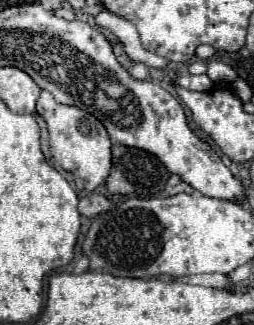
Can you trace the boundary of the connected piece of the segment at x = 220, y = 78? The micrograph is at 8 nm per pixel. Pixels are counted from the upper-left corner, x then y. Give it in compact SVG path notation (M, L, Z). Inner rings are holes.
M216 60L208 62L208 76L214 82L234 82L236 80L234 68L224 62L216 62Z

